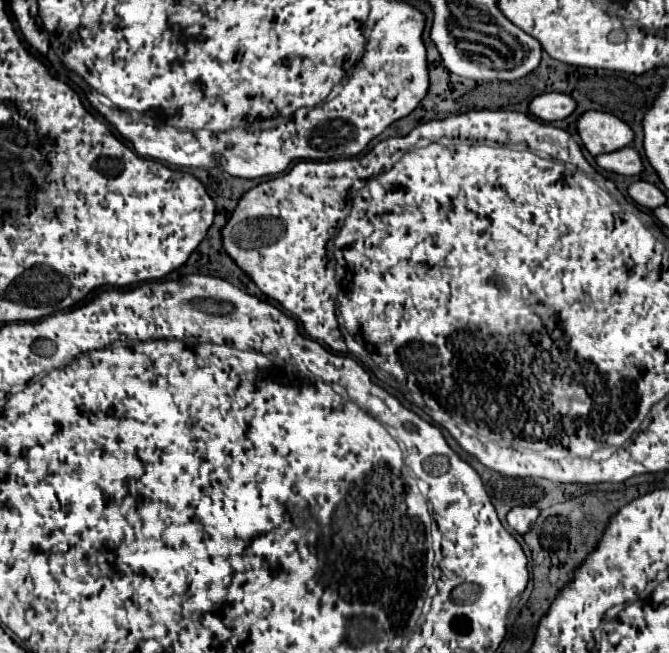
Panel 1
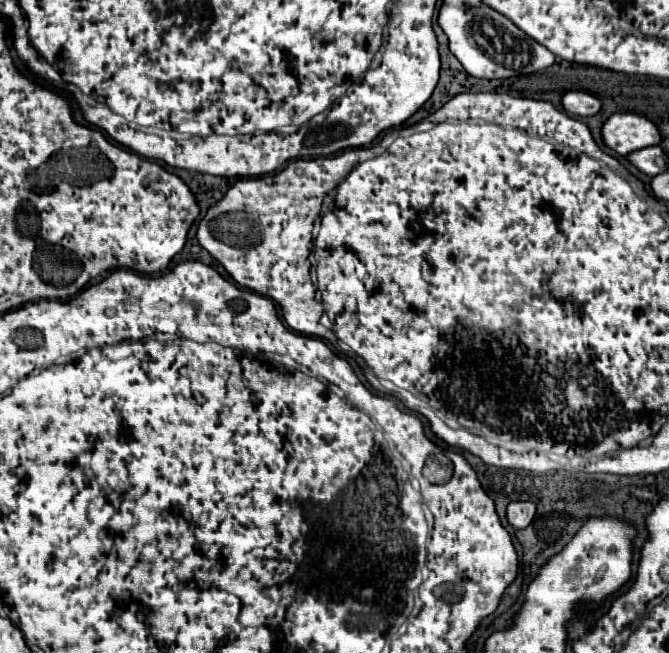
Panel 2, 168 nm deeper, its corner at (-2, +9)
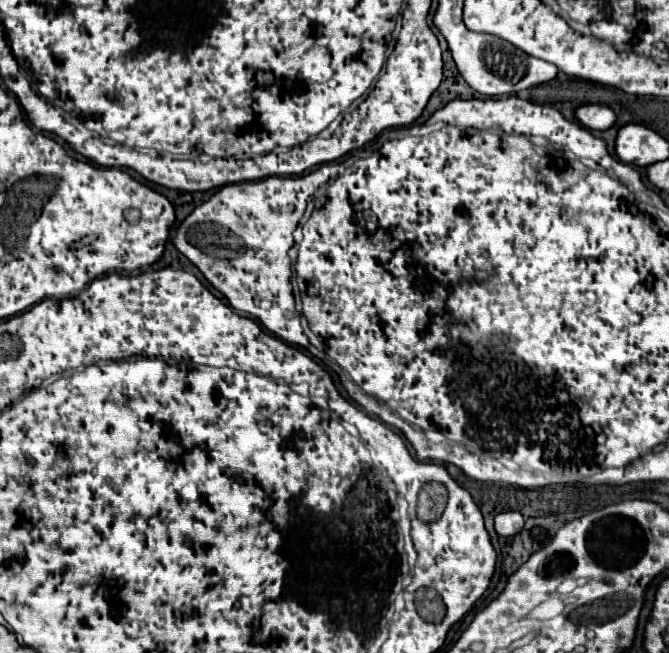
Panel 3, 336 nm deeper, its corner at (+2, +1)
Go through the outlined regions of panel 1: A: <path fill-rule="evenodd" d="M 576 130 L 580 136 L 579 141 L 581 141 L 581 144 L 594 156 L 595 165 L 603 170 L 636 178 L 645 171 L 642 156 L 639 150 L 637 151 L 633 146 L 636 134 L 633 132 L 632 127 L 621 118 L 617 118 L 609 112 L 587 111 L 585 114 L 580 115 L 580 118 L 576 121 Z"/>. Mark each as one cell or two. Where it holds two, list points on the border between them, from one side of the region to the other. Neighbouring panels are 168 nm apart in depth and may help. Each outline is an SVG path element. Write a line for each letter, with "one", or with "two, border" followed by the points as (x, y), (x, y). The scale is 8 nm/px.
A: two, border (632, 145), (613, 151), (594, 156)

